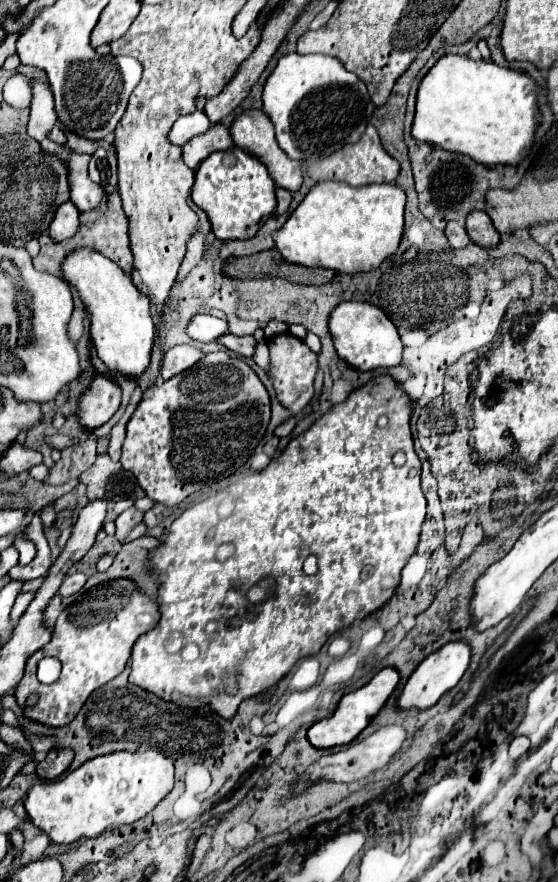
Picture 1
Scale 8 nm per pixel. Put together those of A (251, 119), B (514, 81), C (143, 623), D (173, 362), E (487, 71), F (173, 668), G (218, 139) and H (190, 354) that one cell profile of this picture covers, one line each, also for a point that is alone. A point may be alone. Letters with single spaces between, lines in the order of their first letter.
A
B E
C
D H
F
G

